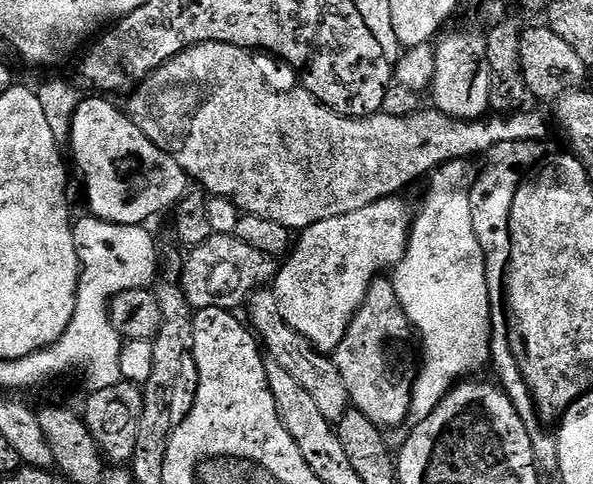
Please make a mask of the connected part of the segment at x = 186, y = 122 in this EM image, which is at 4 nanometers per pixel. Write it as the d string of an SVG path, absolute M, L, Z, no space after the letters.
M199 43L196 47L185 49L181 54L173 56L168 63L158 67L152 75L148 75L134 91L130 92L131 99L125 104L125 110L133 125L157 145L187 175L188 180L200 183L204 192L215 197L230 199L240 212L257 217L265 217L265 221L277 221L277 225L285 225L288 231L298 233L304 231L306 227L317 225L317 221L325 221L329 217L341 217L345 213L357 213L357 209L365 209L365 205L373 205L382 199L389 199L400 194L402 187L407 187L410 183L415 183L419 178L430 176L441 165L445 165L450 159L470 160L471 155L486 156L493 145L501 145L501 141L533 141L542 144L543 138L547 135L547 119L539 111L529 111L522 109L502 117L484 117L481 119L450 119L447 115L442 115L440 111L428 109L420 115L411 115L408 119L402 119L399 115L387 115L380 113L370 115L367 119L349 119L346 115L338 115L336 111L329 110L322 103L313 98L311 94L302 89L296 91L270 91L267 83L263 80L261 72L255 68L256 56L248 48L237 45L225 45L224 43Z

